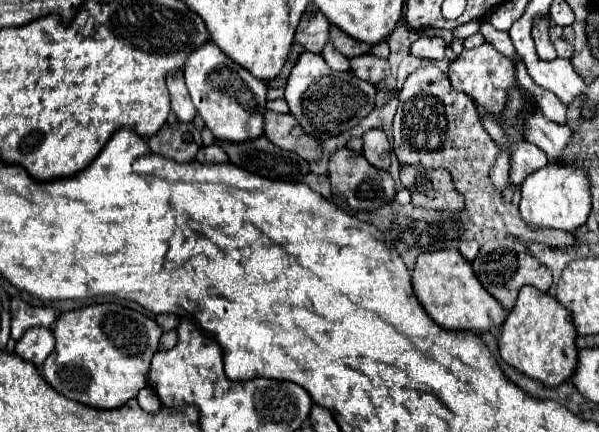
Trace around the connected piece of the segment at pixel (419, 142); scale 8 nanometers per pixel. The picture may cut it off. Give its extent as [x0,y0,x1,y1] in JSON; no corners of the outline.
[393,64,579,248]

